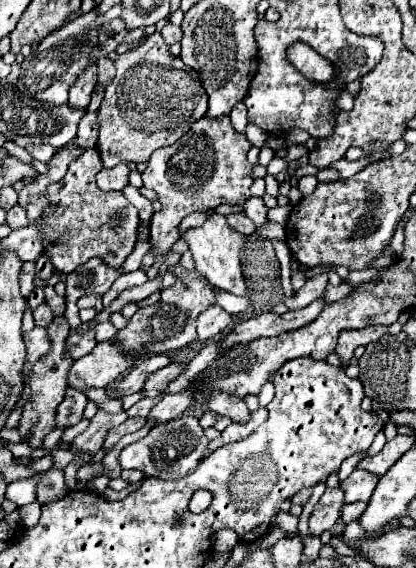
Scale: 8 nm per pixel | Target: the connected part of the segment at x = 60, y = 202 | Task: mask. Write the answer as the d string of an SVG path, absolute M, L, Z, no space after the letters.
M87 149L71 163L61 181L47 187L49 207L39 219L35 219L35 223L43 233L43 253L59 273L69 275L93 257L101 257L105 265L119 269L135 249L139 227L137 207L131 205L121 191L103 193L97 187L95 175L101 169L99 153L95 149Z

